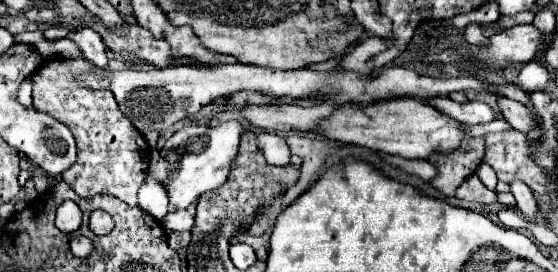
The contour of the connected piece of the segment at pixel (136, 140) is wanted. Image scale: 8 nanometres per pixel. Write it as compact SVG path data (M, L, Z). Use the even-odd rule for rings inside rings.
M51 59L51 61L45 61L43 69L31 77L31 81L33 81L33 105L37 105L37 109L41 109L41 111L57 117L61 123L65 123L77 139L77 161L62 174L63 181L69 183L79 197L93 197L93 195L109 193L109 195L125 201L127 205L135 207L139 187L145 183L145 169L149 167L149 145L143 139L143 135L133 127L133 123L121 113L113 93L77 89L75 77L79 77L81 73L97 71L97 69L99 67L95 67L87 59Z

